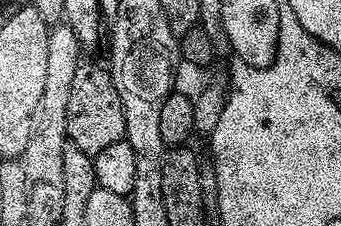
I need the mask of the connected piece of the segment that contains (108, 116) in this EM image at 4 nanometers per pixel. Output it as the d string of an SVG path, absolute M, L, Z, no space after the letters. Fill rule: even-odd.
M81 63L73 75L73 88L69 91L69 107L67 108L67 139L81 151L92 155L105 151L112 143L124 140L125 111L121 107L121 95L117 95L117 87L111 78L110 68L99 65Z

